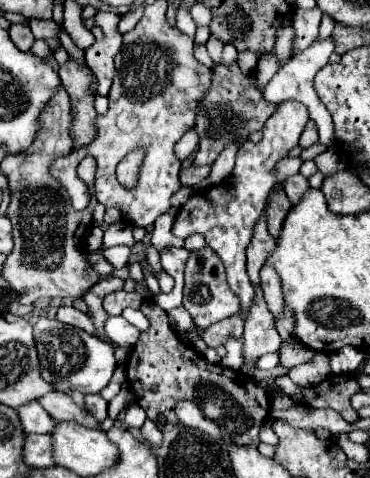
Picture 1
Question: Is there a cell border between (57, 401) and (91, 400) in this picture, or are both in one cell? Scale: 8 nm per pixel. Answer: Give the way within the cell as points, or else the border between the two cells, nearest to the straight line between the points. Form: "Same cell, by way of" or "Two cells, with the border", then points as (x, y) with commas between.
Two cells, with the border (85, 407), (86, 410), (88, 410), (90, 414), (93, 414), (96, 417), (96, 420), (98, 420), (98, 422), (101, 423)

